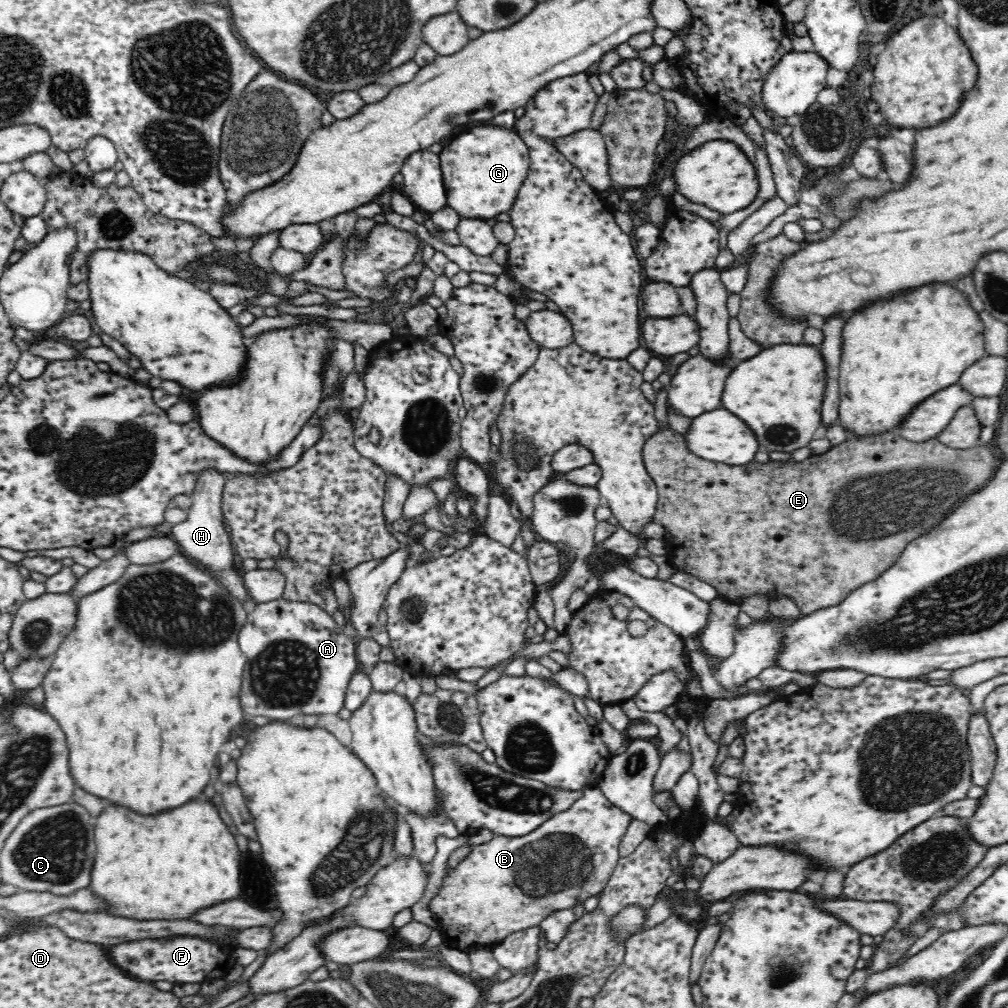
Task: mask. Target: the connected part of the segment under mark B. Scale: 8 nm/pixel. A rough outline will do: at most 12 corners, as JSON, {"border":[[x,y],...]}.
{"border":[[598,785],[427,902],[465,954],[604,890],[634,818]]}

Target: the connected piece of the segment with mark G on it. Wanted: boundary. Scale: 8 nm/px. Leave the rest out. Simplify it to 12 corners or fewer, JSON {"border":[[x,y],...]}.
{"border":[[478,126],[440,152],[447,205],[508,212],[529,174],[518,133]]}

